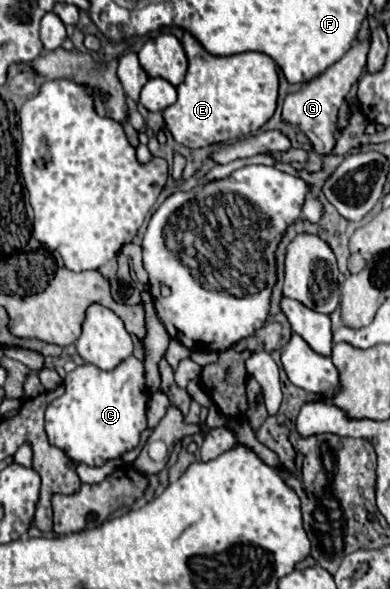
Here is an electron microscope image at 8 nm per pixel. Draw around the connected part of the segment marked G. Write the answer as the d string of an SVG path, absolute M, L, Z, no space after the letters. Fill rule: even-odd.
M370 39L354 41L354 45L350 47L350 51L340 61L336 61L332 67L328 67L322 75L318 75L310 83L306 83L300 91L290 93L286 97L286 101L284 101L284 107L282 107L284 121L298 125L308 135L308 139L312 141L314 151L320 157L330 155L332 149L334 149L334 145L336 145L334 131L336 131L336 121L338 121L338 109L344 103L346 95L350 93L352 85L356 85L358 79L362 77L364 67L366 67L368 49L370 49Z

